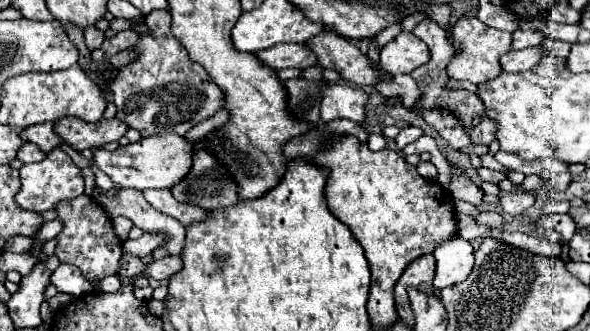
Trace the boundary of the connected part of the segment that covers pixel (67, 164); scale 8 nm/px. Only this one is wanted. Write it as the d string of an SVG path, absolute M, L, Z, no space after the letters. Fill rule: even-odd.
M60 147L52 149L52 153L48 153L48 155L46 155L42 161L38 161L38 163L22 165L22 169L20 169L20 179L22 179L22 187L20 187L20 191L16 193L16 203L18 203L22 209L34 211L34 213L52 209L58 201L62 201L62 199L72 199L72 197L78 197L80 193L84 193L84 179L82 179L80 169L72 163L72 159L70 159Z

